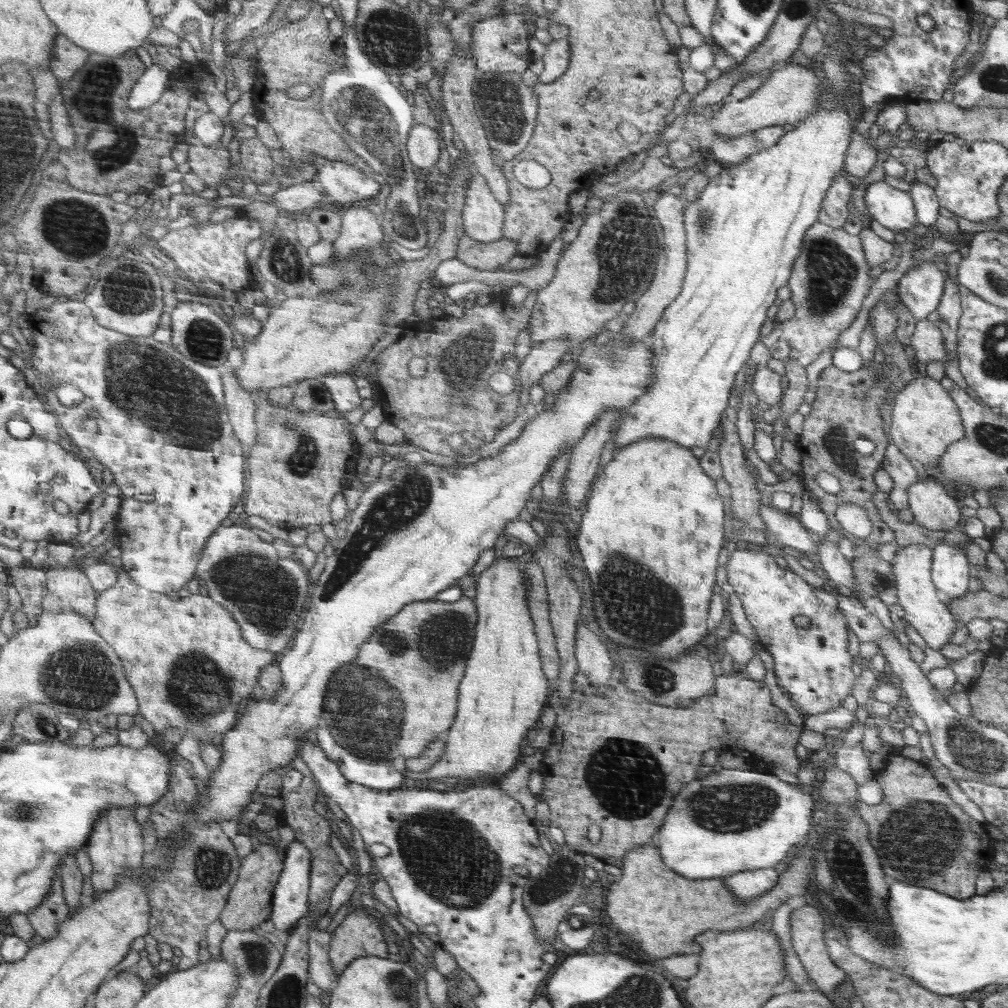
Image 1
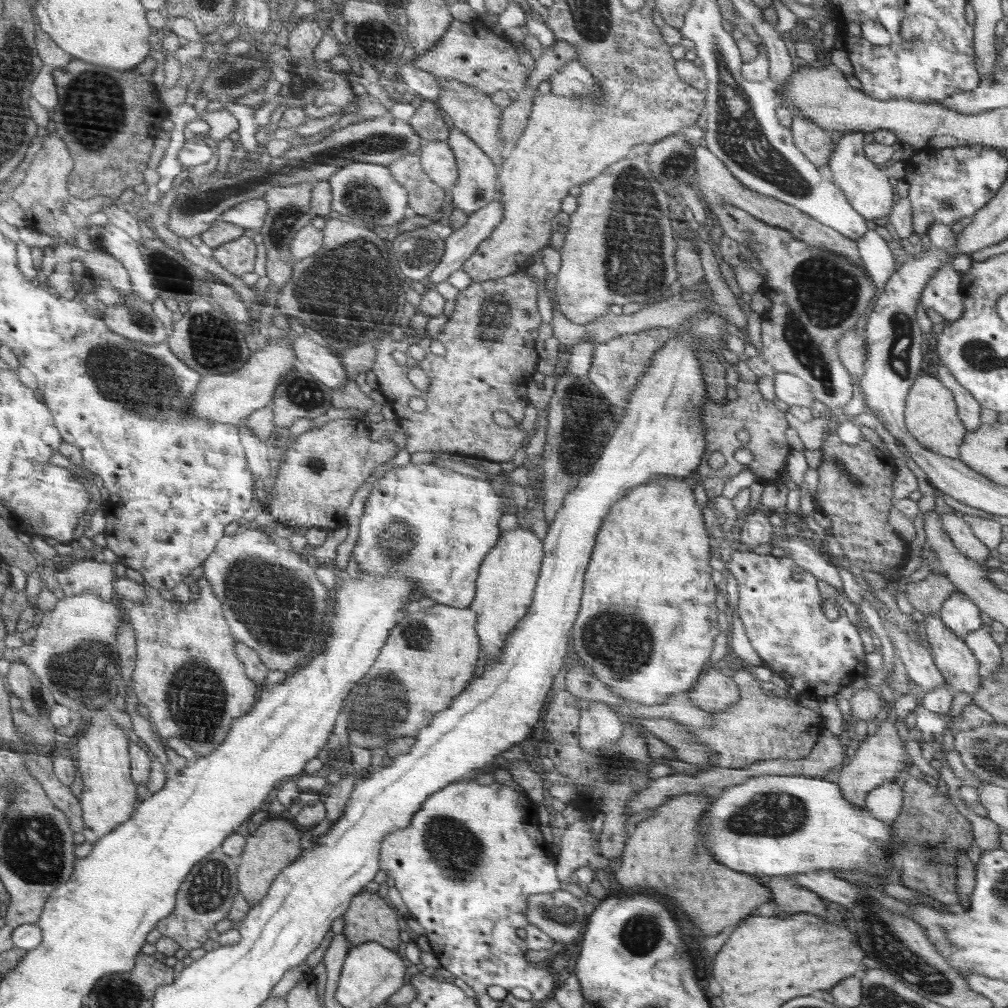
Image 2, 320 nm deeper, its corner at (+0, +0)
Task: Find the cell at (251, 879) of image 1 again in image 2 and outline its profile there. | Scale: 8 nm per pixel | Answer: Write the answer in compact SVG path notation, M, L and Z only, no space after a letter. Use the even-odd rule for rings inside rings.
M269 818L264 821L249 837L244 850L238 858L242 860L238 872L241 881L241 893L247 903L253 907L261 902L269 888L282 870L300 856L300 832L286 819Z

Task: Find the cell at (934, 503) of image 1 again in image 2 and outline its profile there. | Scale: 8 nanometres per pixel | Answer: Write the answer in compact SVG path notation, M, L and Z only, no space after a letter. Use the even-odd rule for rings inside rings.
M939 514L942 526L949 533L949 537L962 553L974 562L986 564L990 549L972 532L968 522L954 516L954 514Z

